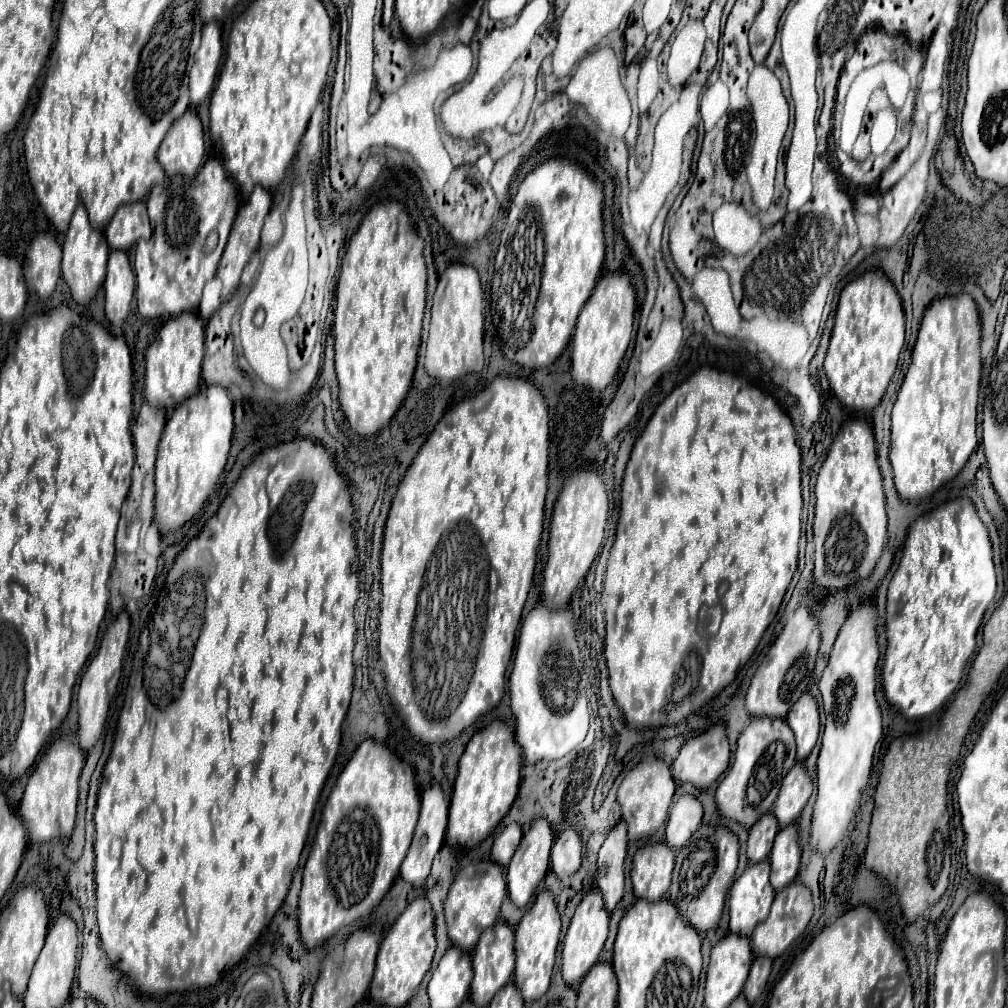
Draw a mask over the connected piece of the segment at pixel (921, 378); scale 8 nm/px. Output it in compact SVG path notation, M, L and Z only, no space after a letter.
M970 295L936 297L924 311L918 339L912 351L912 363L892 407L892 441L890 463L894 485L902 499L920 501L932 495L942 483L954 479L966 465L976 447L976 405L982 377L980 359L980 317Z

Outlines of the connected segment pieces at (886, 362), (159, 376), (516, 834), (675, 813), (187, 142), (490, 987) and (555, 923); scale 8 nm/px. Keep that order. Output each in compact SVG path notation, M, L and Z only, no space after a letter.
M868 271L868 273L860 275L858 279L850 281L840 293L836 315L834 315L830 347L828 347L828 353L824 359L826 377L828 377L830 387L836 393L836 397L854 411L872 411L880 403L880 399L896 371L902 345L904 345L904 311L902 311L902 301L898 297L892 281L882 271Z
M182 313L168 321L156 335L154 343L146 351L146 379L144 397L156 407L170 411L174 405L180 405L184 399L192 397L200 385L200 369L204 357L204 321L196 313Z
M510 823L508 827L504 827L496 837L494 837L494 845L492 845L492 859L496 863L500 863L502 867L506 867L516 851L516 847L520 845L522 839L522 827L518 823Z
M682 795L670 807L668 823L666 823L666 843L672 849L680 849L688 843L692 833L702 823L702 805L692 795Z
M188 109L180 119L168 129L160 149L158 163L168 175L194 177L204 159L204 139L202 123L192 109Z
M498 921L484 935L480 935L480 941L472 955L472 967L474 967L474 979L470 985L470 999L478 1007L488 1007L492 1001L492 995L510 981L514 971L514 929L506 921Z
M540 891L536 895L534 905L526 911L522 921L516 927L516 971L514 981L516 987L520 987L520 993L524 995L524 1001L540 999L550 985L552 969L554 969L554 957L560 937L560 915L556 909L554 895L550 891Z

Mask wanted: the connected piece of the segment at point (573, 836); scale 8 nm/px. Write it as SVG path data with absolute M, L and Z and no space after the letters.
M566 829L562 831L554 845L552 845L552 853L550 853L550 865L552 871L562 879L562 877L570 877L578 871L582 861L582 841L580 835L574 829Z

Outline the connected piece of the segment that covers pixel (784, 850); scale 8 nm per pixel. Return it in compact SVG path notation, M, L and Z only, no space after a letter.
M794 823L782 827L780 835L776 835L776 843L770 853L770 865L770 883L776 891L784 889L796 879L800 867L800 835Z

